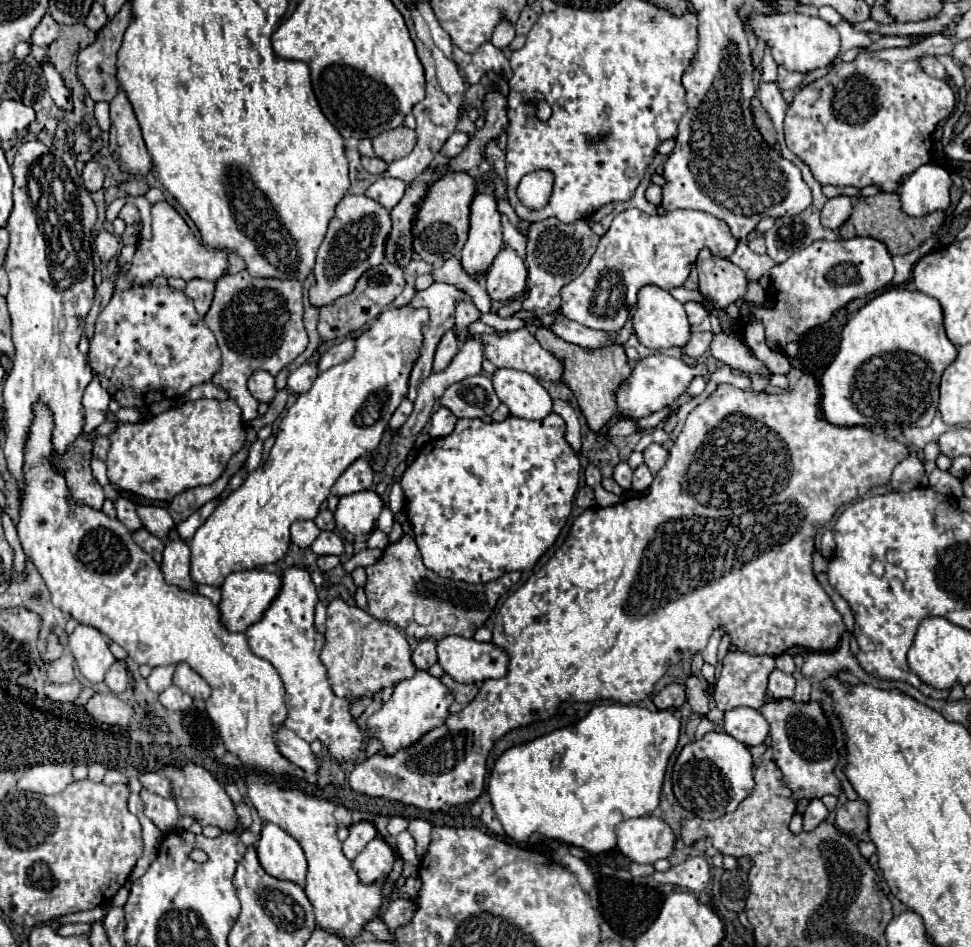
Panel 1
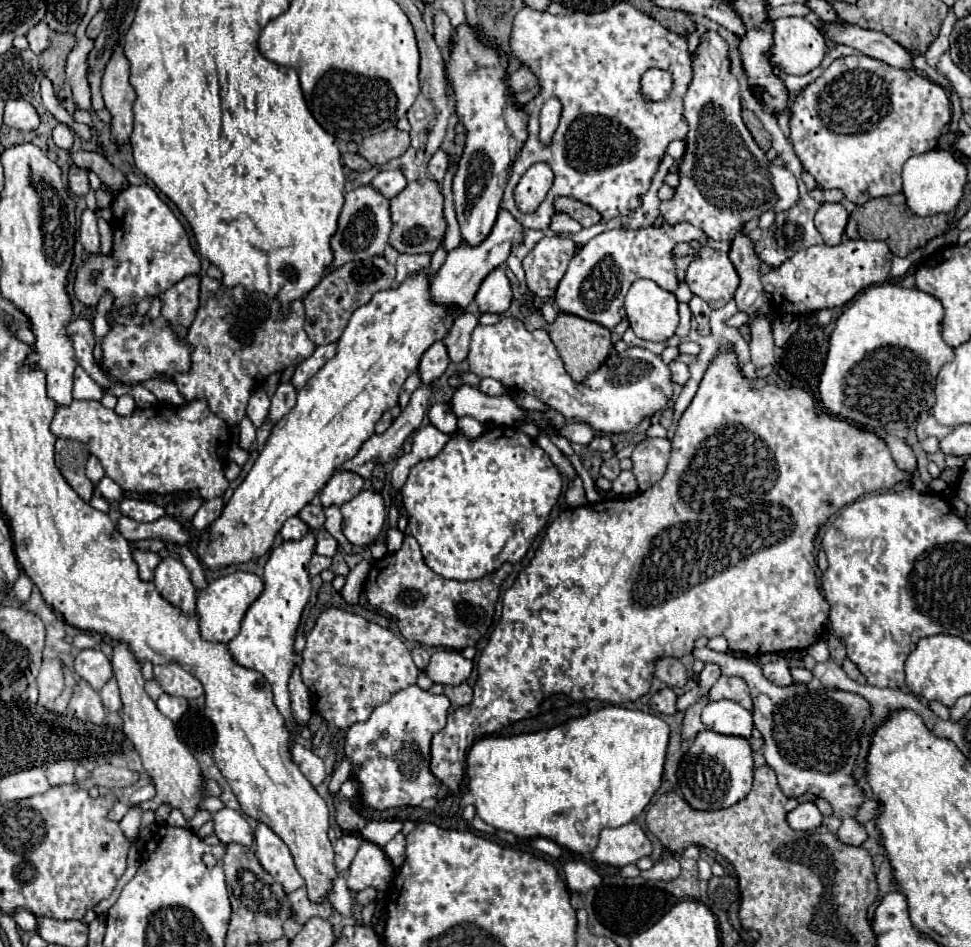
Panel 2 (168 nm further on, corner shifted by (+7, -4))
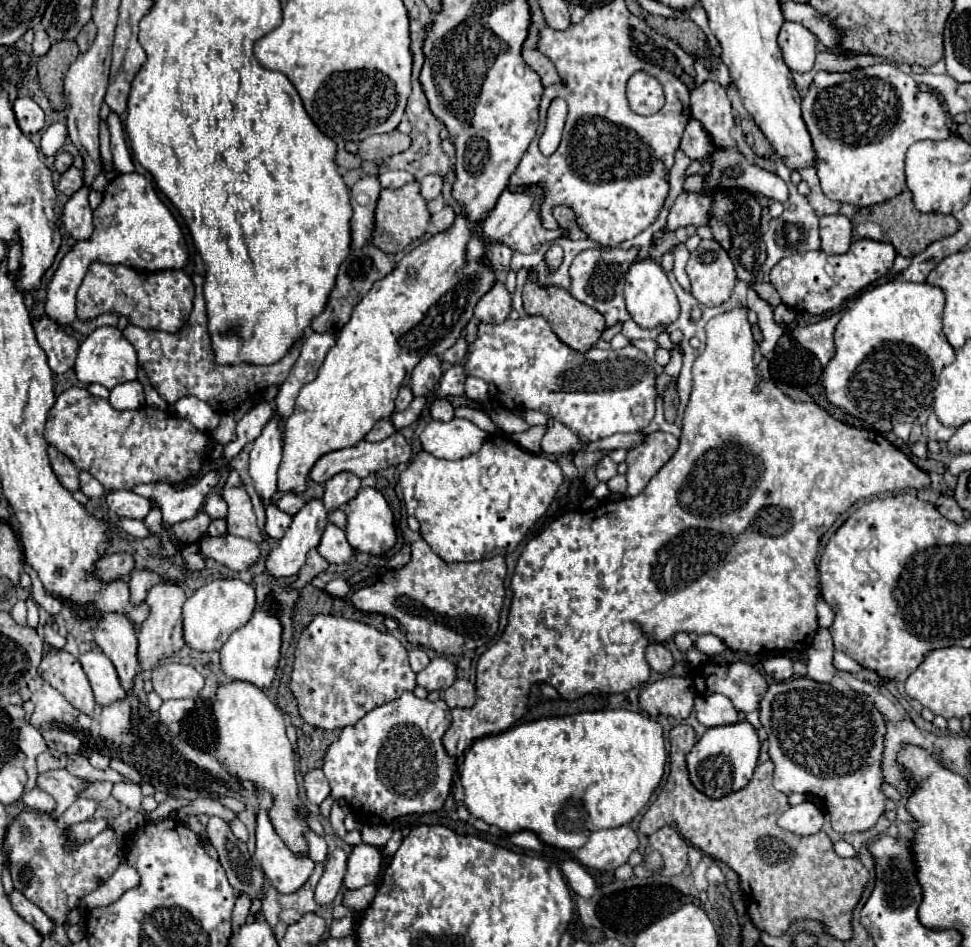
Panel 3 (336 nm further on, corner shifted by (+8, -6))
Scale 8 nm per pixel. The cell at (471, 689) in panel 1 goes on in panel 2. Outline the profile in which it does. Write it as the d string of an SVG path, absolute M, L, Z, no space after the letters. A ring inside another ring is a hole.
M460 684L460 686L446 686L444 694L450 700L450 712L458 710L460 706L468 704L472 700L472 688L468 684Z

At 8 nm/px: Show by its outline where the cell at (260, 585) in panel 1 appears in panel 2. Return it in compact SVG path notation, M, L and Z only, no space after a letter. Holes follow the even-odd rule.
M234 572L212 580L202 592L198 592L196 612L200 614L200 634L210 642L230 642L240 632L240 622L250 604L262 594L264 582L250 572Z

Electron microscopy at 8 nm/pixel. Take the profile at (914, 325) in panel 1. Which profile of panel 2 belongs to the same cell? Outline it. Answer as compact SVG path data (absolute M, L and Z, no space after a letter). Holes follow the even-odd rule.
M880 284L880 286L872 286L868 288L852 306L848 306L842 316L836 320L836 328L830 336L830 348L828 348L828 358L826 358L826 366L824 366L824 372L822 372L822 378L820 378L820 384L818 384L818 392L820 392L820 400L824 404L824 408L828 410L828 414L836 416L836 418L842 418L842 420L848 420L848 422L854 422L858 424L860 428L864 430L870 430L870 432L900 432L900 430L906 430L910 428L914 422L920 420L922 414L930 414L932 406L934 406L934 384L936 384L936 376L938 376L938 370L946 364L946 362L952 362L954 358L954 350L942 340L942 330L940 330L940 322L942 322L942 316L944 316L944 310L942 310L942 304L926 294L926 292L920 292L918 288L902 288L898 284Z

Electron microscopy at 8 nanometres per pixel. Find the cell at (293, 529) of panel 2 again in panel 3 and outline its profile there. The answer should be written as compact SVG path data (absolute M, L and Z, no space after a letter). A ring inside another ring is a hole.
M267 506L265 508L265 532L275 538L275 540L281 540L283 534L287 532L291 524L291 516L289 514L283 514L283 510L279 510L277 506Z

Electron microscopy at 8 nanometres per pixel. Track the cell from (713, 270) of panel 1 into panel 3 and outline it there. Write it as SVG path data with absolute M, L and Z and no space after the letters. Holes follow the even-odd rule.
M701 240L687 262L691 294L703 306L717 306L729 300L737 282L735 268L717 240Z

